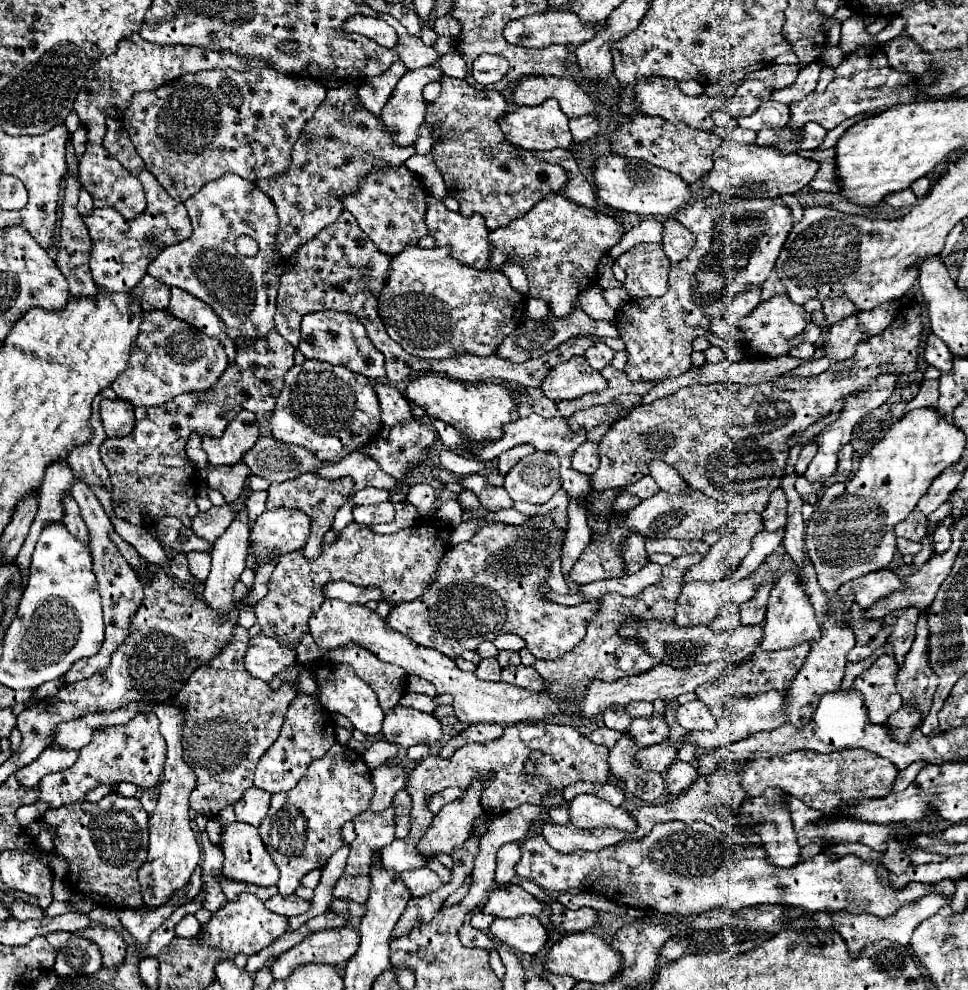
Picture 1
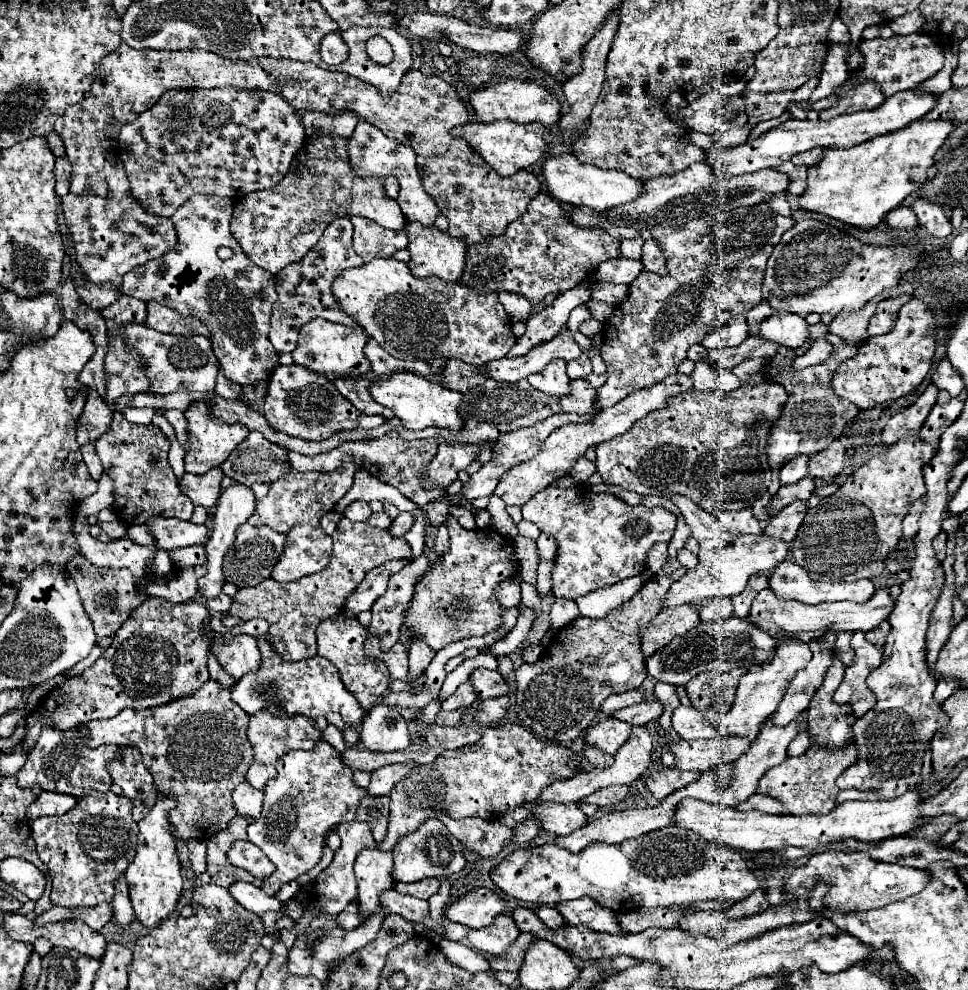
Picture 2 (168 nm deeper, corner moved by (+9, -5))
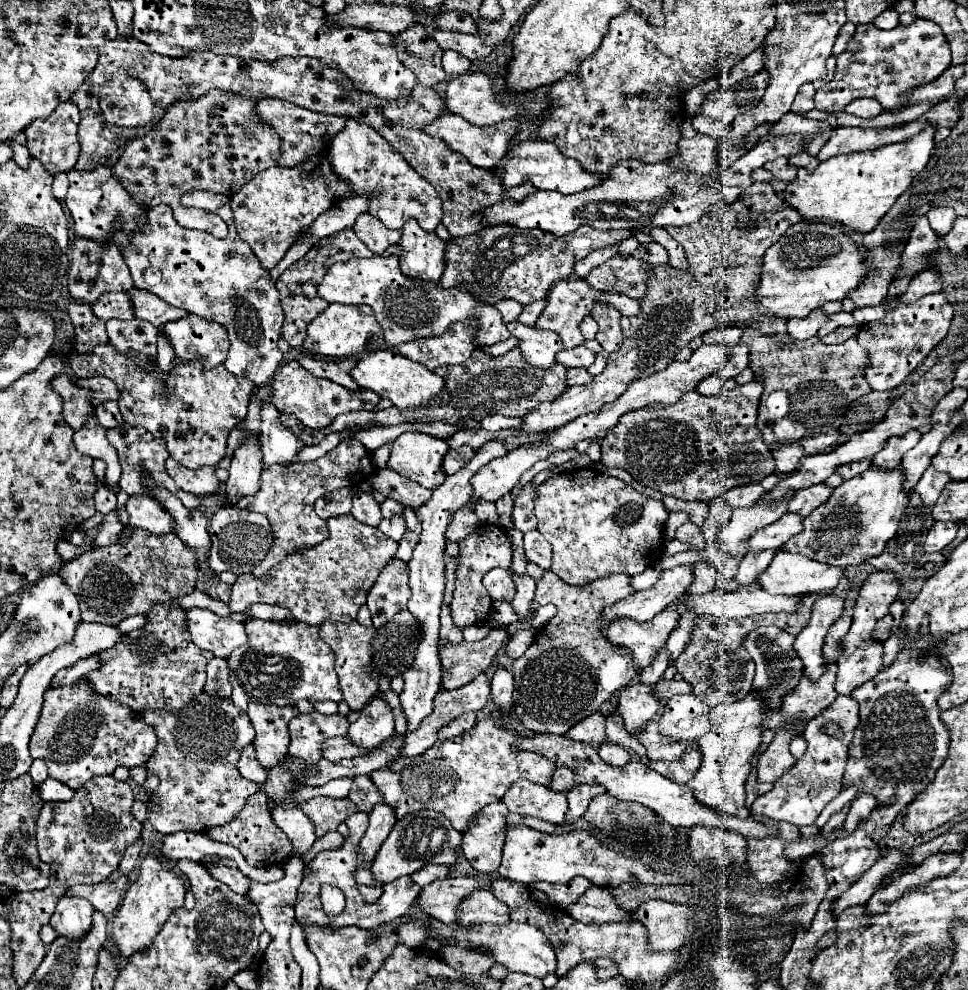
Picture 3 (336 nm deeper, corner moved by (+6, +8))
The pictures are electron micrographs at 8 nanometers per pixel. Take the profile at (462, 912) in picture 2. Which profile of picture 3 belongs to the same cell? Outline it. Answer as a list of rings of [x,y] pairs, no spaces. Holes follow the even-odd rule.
[[[472,877],[438,879],[420,891],[418,907],[430,919],[452,925],[456,921],[458,901],[476,889],[480,889],[480,885]]]

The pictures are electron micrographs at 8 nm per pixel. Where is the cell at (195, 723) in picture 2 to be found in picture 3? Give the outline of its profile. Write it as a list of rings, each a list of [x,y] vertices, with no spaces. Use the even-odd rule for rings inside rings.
[[[200,693],[182,713],[140,713],[138,715],[142,721],[154,727],[158,735],[158,745],[148,761],[148,769],[152,773],[158,773],[160,777],[160,787],[156,789],[154,797],[150,799],[148,805],[148,821],[152,823],[154,831],[162,835],[178,833],[178,831],[206,831],[216,825],[228,823],[246,803],[246,799],[258,791],[258,785],[244,779],[238,773],[238,757],[246,743],[254,741],[254,729],[250,725],[250,719],[246,713],[238,713],[234,709],[230,699],[216,699],[210,697],[208,693]]]

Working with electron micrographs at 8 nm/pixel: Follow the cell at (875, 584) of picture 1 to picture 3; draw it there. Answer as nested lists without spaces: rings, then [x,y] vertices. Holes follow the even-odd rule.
[[[778,549],[778,553],[774,555],[774,559],[766,567],[766,571],[762,571],[756,577],[756,583],[772,595],[788,595],[790,597],[790,595],[806,595],[806,593],[828,591],[828,589],[836,587],[842,577],[844,577],[844,569],[822,565],[818,561],[810,561],[808,557],[802,557],[802,555],[796,555],[796,553],[786,553],[782,549]]]

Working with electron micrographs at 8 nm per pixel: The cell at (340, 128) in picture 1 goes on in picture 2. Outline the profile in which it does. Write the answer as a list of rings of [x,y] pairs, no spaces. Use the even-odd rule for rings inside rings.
[[[317,132],[317,134],[311,134],[305,138],[301,150],[293,158],[293,164],[289,168],[287,176],[279,182],[279,186],[269,188],[269,190],[251,192],[237,202],[233,218],[231,218],[231,232],[253,264],[269,270],[271,274],[277,274],[283,266],[301,260],[317,244],[323,230],[339,216],[365,216],[391,230],[403,228],[405,216],[403,216],[399,204],[385,194],[383,182],[385,182],[385,178],[379,178],[379,176],[361,178],[355,174],[355,170],[349,162],[345,136]]]

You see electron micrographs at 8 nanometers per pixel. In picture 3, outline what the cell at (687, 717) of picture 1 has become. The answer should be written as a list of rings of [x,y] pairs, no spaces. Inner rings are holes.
[[[692,693],[676,695],[668,701],[658,727],[664,741],[670,743],[698,739],[710,729],[710,707]]]

